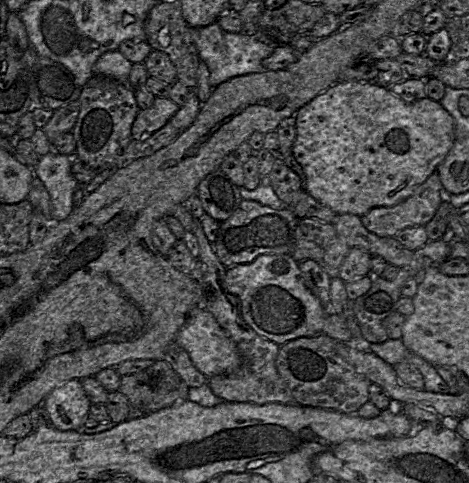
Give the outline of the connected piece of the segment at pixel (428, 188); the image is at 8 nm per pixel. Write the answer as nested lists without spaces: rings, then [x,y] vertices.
[[[435,170],[413,194],[392,207],[375,207],[360,217],[364,227],[380,237],[393,237],[398,231],[412,226],[425,226],[435,215],[445,195],[439,174]]]

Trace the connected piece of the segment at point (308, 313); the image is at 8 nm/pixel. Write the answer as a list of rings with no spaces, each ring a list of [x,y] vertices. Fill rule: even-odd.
[[[266,254],[253,262],[227,268],[225,290],[236,296],[243,320],[260,336],[279,346],[299,337],[311,337],[322,333],[327,311],[321,301],[305,285],[298,262],[290,254]]]

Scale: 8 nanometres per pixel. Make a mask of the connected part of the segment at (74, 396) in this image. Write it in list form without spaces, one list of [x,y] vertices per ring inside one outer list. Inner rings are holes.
[[[71,379],[57,386],[42,402],[49,423],[61,431],[79,429],[89,414],[90,405],[80,379]]]

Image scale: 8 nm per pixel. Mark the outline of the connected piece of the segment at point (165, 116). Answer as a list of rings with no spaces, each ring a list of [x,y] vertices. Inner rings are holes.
[[[156,97],[150,108],[140,110],[132,124],[132,140],[142,140],[165,126],[179,110],[168,98]]]

